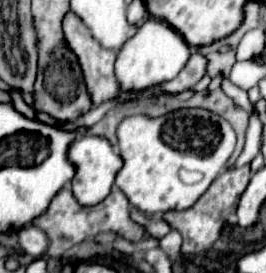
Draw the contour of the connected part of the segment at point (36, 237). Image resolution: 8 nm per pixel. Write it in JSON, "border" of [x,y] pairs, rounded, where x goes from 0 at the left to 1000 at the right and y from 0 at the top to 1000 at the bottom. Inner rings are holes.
{"border":[[[132,828],[71,835],[64,886],[86,908],[86,923],[102,923],[117,938],[169,938],[177,864],[169,864],[169,850],[147,850],[147,835],[132,835]]]}

